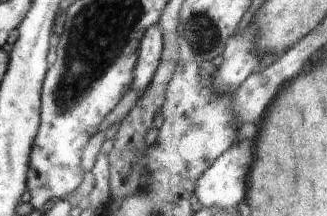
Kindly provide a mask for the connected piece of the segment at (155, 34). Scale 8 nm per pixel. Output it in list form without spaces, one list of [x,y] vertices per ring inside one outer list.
[[[158,25],[149,27],[140,40],[138,61],[134,69],[134,81],[132,81],[132,88],[138,93],[141,94],[152,81],[161,60],[162,50],[163,35],[160,27]]]

